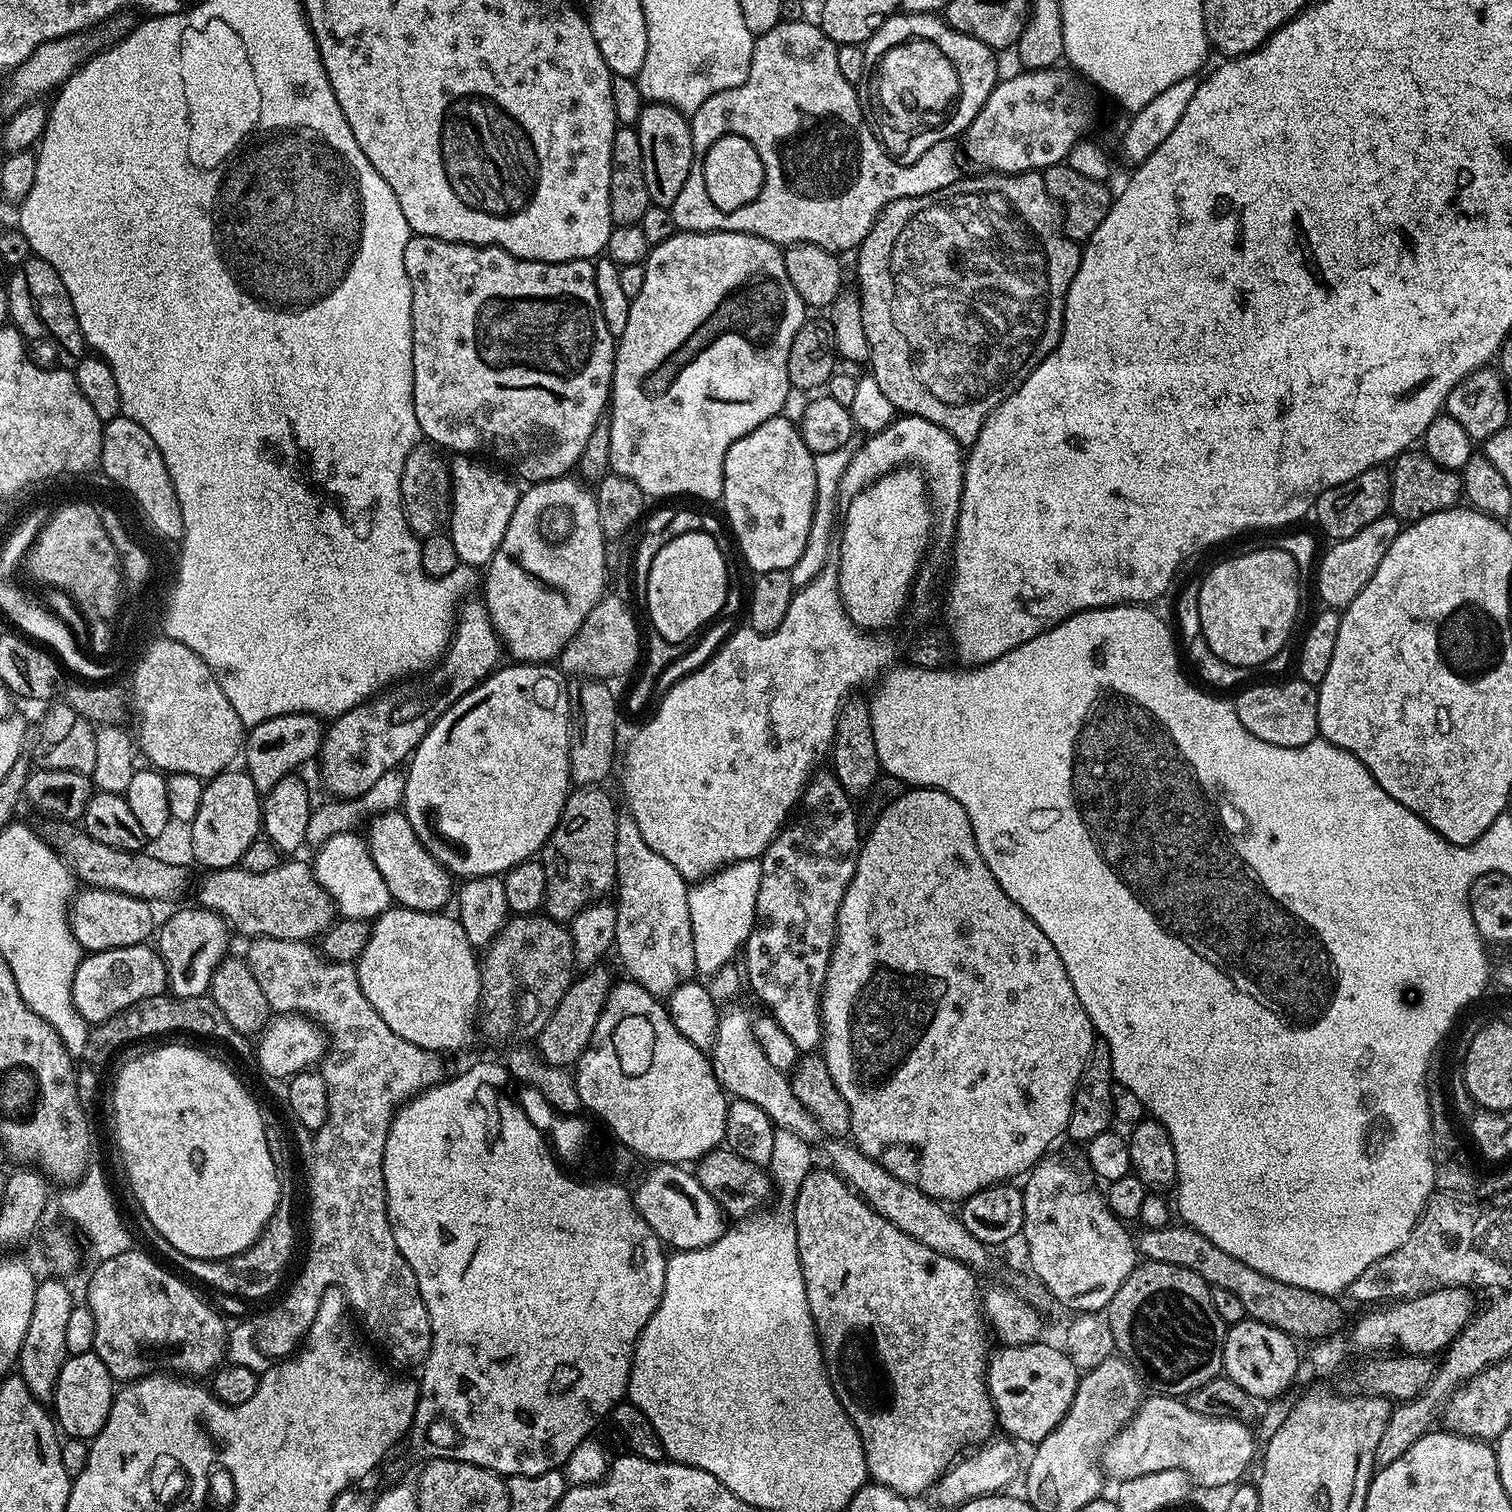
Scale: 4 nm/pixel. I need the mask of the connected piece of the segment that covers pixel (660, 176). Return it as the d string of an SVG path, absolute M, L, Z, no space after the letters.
M645 103L642 114L634 126L642 142L642 174L646 174L648 199L657 208L671 208L674 198L686 186L694 158L692 125L689 117L669 104Z

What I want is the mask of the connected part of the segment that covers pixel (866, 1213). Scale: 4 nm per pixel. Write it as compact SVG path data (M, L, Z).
M813 1170L808 1173L808 1177L804 1179L802 1186L798 1190L796 1204L792 1207L792 1217L794 1218L794 1226L796 1227L796 1237L798 1238L798 1258L800 1259L802 1274L804 1275L804 1281L806 1282L806 1298L808 1299L808 1305L810 1306L810 1314L814 1318L816 1335L820 1337L820 1349L824 1355L824 1364L828 1367L828 1381L832 1384L832 1389L838 1398L838 1402L842 1402L846 1414L852 1419L854 1426L858 1430L858 1434L862 1438L869 1477L871 1477L875 1483L886 1486L905 1498L913 1498L912 1496L918 1495L919 1492L926 1491L927 1488L929 1491L929 1489L935 1485L936 1481L939 1480L953 1464L957 1463L958 1457L961 1454L967 1453L969 1450L975 1449L977 1446L991 1441L994 1436L992 1431L997 1431L998 1428L996 1407L992 1405L992 1396L988 1392L988 1382L986 1379L988 1374L988 1361L990 1359L990 1351L988 1352L988 1336L990 1340L990 1328L986 1323L986 1312L982 1307L982 1292L979 1292L979 1290L976 1289L976 1279L978 1279L977 1273L966 1267L966 1265L963 1265L962 1262L956 1262L954 1259L948 1258L943 1254L935 1253L934 1250L930 1250L929 1247L924 1246L922 1242L918 1242L914 1238L908 1237L907 1234L893 1226L886 1220L886 1218L876 1213L861 1195L853 1191L853 1189L832 1170L831 1172L819 1172L819 1170Z

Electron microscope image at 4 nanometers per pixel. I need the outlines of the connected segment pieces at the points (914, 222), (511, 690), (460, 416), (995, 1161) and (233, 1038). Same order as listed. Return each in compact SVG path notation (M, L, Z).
M1040 172L980 175L984 176L978 177L968 192L943 188L934 194L902 198L887 204L855 253L862 325L869 342L868 360L872 364L870 374L878 380L897 413L926 418L926 422L942 426L942 430L950 433L962 446L970 446L976 441L984 419L1056 349L1064 332L1066 294L1070 282L1074 282L1074 274L1078 274L1082 251L1081 245L1064 233L1061 213L1049 196Z
M512 662L509 665L509 668L504 668L505 666L497 667L465 696L458 698L458 702L451 704L424 735L422 742L416 747L415 752L412 753L406 764L403 814L410 822L414 834L418 834L418 838L424 843L424 849L456 878L503 874L515 864L533 859L550 838L550 834L562 814L564 804L568 801L570 791L568 774L569 681L559 667L548 662L543 664Z
M409 235L404 255L406 278L412 287L412 365L414 366L414 418L418 418L423 439L441 449L453 448L456 454L483 454L505 460L516 468L515 475L524 482L558 480L579 465L582 450L594 426L605 415L612 395L612 375L616 365L616 340L606 330L602 306L596 289L596 265L592 260L567 260L547 264L537 260L519 260L506 250L474 244L451 244L429 236Z
M912 786L904 791L908 792L902 793L893 804L886 805L881 810L880 817L873 822L872 829L869 832L867 829L860 846L854 878L850 882L850 886L842 898L842 906L838 910L836 941L832 943L832 957L826 970L824 990L820 994L822 1055L826 1062L826 1070L830 1070L830 1078L834 1080L834 1086L838 1086L838 1094L842 1094L842 1098L846 1098L846 1106L850 1106L850 1126L852 1127L850 1136L851 1139L856 1139L855 1147L874 1162L880 1163L894 1178L916 1187L933 1199L939 1202L949 1202L948 1200L963 1202L969 1200L974 1194L978 1194L978 1190L989 1188L995 1184L1015 1181L1017 1179L1015 1176L1021 1175L1020 1177L1023 1177L1031 1172L1037 1162L1045 1159L1047 1152L1044 1151L1059 1136L1063 1137L1067 1133L1076 1087L1082 1078L1082 1070L1088 1064L1089 1058L1092 1057L1092 1046L1096 1043L1098 1037L1086 1010L1082 1006L1082 1002L1078 1002L1078 994L1074 994L1074 986L1066 974L1066 966L1062 966L1062 958L1058 958L1058 950L1054 950L1050 938L1046 938L1046 934L1042 934L1040 927L1008 897L1006 890L1002 890L1002 886L998 886L994 874L990 874L990 866L986 866L986 862L982 858L982 850L978 850L976 835L970 826L970 818L964 807L954 798L950 798L950 794L946 794L937 788Z
M165 994L155 996L154 998L142 998L140 1002L134 1002L126 1006L121 1012L115 1012L110 1018L106 1018L101 1024L93 1024L88 1029L86 1046L78 1058L78 1067L76 1069L76 1089L78 1090L78 1102L86 1110L92 1110L96 1104L96 1091L100 1088L100 1075L104 1072L104 1067L108 1064L108 1059L119 1050L123 1044L128 1044L131 1040L140 1040L143 1036L164 1036L167 1032L193 1032L196 1036L212 1036L213 1041L223 1042L229 1049L236 1050L244 1044L245 1033L241 1029L230 1026L226 1022L226 1014L218 1010L218 1006L212 1001L211 995L199 996L198 998L186 998L180 1000L174 995Z

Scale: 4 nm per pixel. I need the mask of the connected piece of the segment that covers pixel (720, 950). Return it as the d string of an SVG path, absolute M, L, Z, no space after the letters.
M737 860L719 872L710 876L705 882L689 887L688 905L690 906L690 926L694 938L694 958L697 973L713 974L722 965L733 959L732 955L739 953L747 944L748 935L756 923L756 903L758 902L758 886L760 885L760 865L756 860Z

